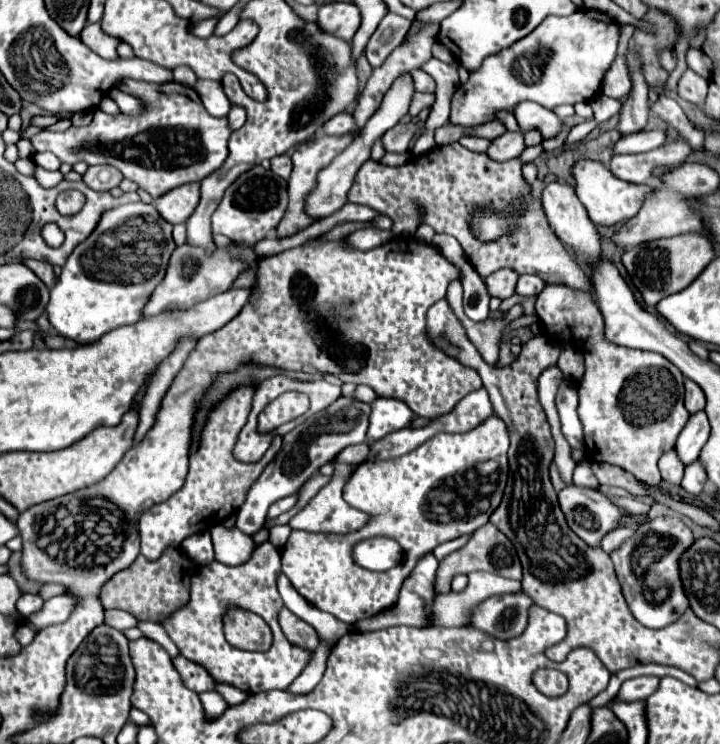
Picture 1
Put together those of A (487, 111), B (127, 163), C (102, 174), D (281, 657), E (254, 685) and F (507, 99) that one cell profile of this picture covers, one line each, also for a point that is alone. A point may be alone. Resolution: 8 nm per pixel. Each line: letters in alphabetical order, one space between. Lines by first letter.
A F
B
C
D E

